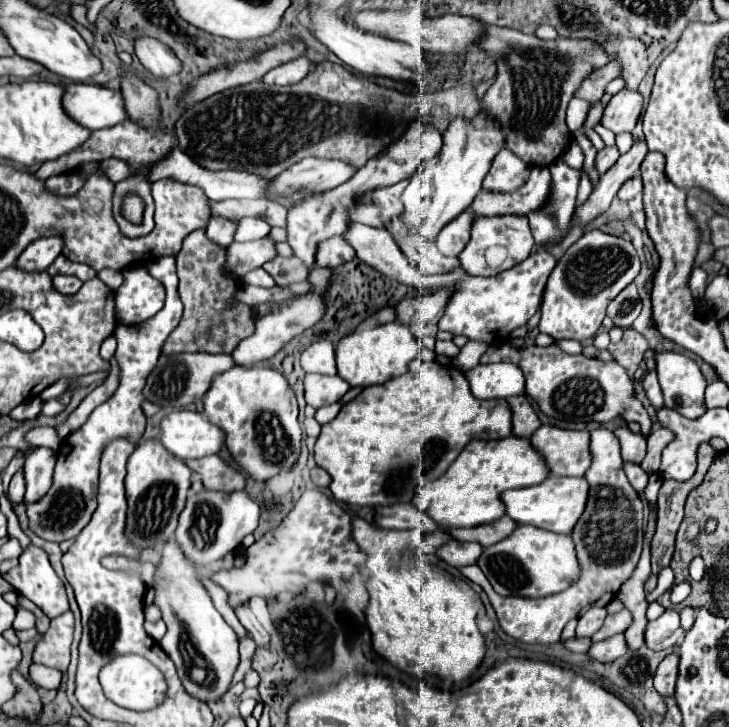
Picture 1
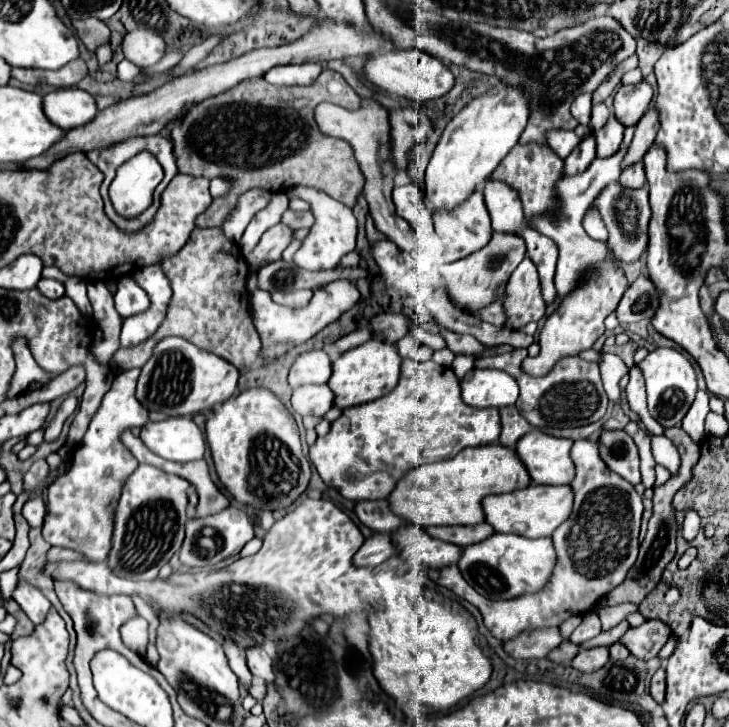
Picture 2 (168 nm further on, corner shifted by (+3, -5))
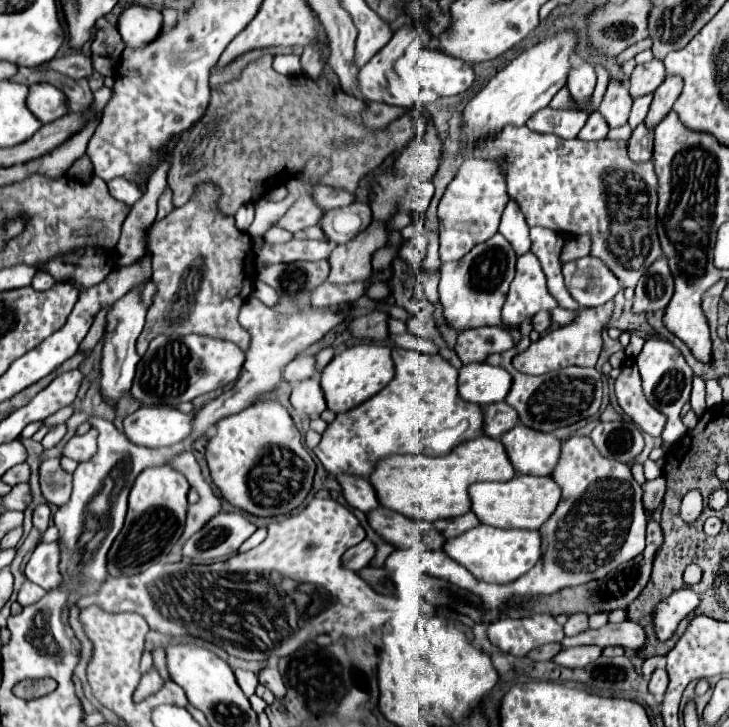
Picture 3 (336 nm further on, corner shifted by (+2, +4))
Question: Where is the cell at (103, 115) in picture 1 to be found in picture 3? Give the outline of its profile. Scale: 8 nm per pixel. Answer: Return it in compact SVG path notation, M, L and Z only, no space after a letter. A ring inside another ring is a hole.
M48 83L28 87L28 109L32 109L44 123L52 123L68 113L64 93Z

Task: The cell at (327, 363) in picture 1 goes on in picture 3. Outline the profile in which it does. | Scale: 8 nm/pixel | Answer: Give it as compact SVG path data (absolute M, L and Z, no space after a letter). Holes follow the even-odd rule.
M298 355L294 361L290 361L282 373L284 381L294 383L294 381L302 381L308 377L314 377L314 357L312 355Z

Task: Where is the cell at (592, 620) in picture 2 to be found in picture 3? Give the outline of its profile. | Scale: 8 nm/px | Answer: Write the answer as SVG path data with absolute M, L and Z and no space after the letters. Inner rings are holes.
M584 613L570 615L568 621L566 621L566 625L564 625L564 633L566 633L568 637L578 635L578 633L582 633L582 631L586 631L586 629L588 629L588 615L584 615Z

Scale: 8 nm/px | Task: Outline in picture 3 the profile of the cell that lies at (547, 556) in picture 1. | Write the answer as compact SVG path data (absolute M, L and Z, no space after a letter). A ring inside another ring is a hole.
M478 525L476 529L470 529L468 533L454 537L452 541L446 541L442 551L460 565L464 565L480 581L510 583L516 581L526 571L530 571L540 559L540 535L538 531L528 529L504 531L490 525Z

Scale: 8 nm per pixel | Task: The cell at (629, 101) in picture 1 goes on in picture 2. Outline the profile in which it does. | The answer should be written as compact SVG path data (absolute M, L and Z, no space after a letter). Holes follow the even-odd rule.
M645 80L635 86L621 86L613 100L615 118L619 118L623 126L635 126L649 108L651 98L653 98L653 90Z

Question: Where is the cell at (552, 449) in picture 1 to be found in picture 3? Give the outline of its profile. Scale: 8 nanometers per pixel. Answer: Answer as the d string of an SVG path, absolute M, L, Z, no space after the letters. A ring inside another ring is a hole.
M524 425L512 427L500 437L508 459L516 473L526 475L550 475L558 457L560 441L550 433L540 433Z

